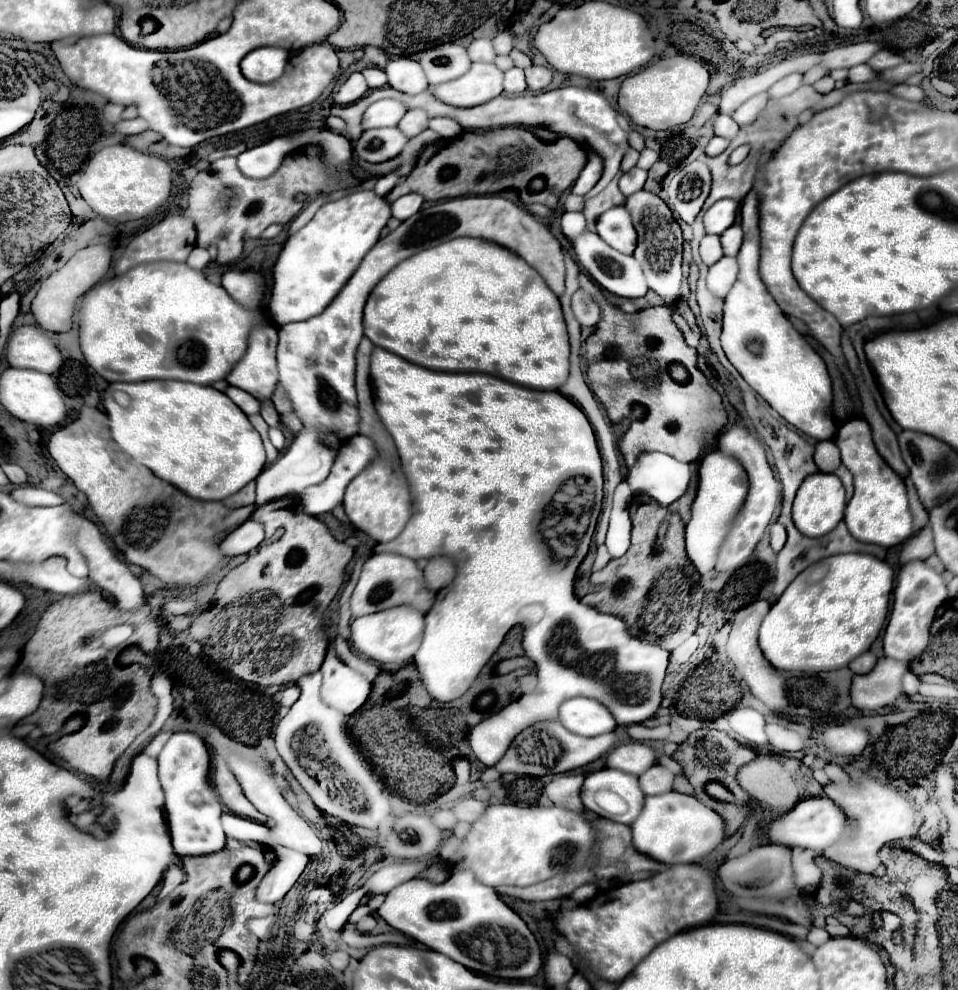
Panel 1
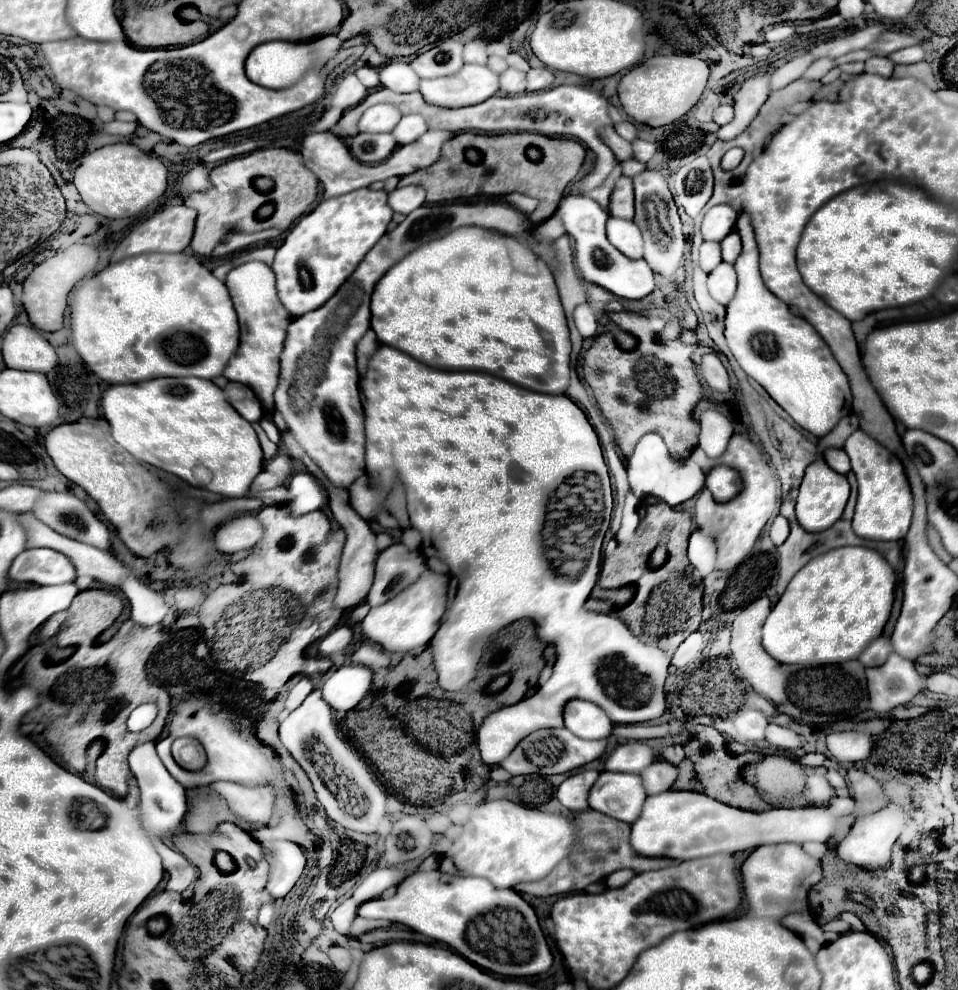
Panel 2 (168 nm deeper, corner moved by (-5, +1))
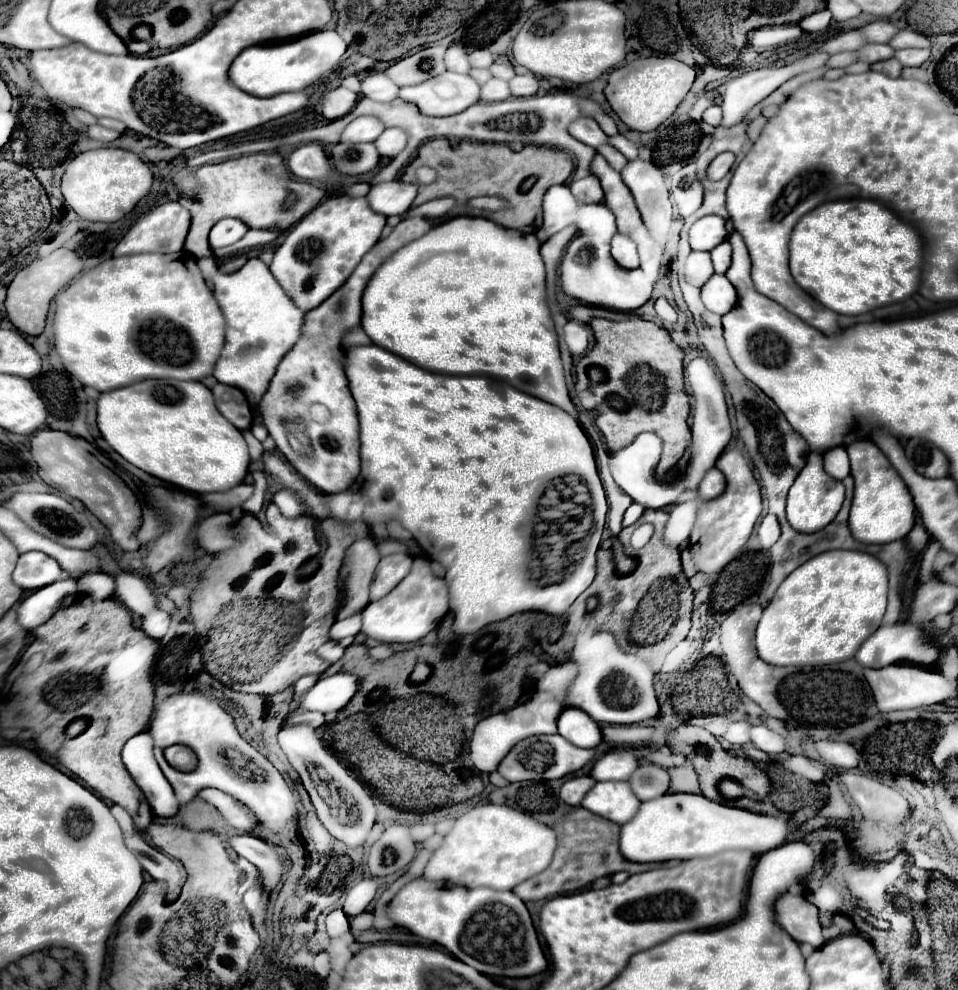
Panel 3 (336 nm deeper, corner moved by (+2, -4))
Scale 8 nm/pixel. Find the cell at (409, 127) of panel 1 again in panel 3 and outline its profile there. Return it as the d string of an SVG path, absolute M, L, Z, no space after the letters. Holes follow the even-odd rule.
M387 128L375 140L375 146L377 146L377 150L379 150L381 156L395 158L407 146L407 134L405 134L405 130L399 130L399 128Z

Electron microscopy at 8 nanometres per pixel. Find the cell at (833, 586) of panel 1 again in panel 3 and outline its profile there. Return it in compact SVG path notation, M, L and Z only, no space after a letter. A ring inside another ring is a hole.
M823 552L795 568L763 610L757 626L759 658L773 666L799 668L845 662L879 628L885 604L885 564L865 552Z

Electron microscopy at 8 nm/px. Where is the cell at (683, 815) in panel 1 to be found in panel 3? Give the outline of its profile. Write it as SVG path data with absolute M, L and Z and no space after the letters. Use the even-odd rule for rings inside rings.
M663 794L655 800L641 802L635 818L621 826L619 848L631 862L665 862L709 858L725 850L749 850L759 856L789 840L795 840L791 824L779 816L723 806L701 794Z

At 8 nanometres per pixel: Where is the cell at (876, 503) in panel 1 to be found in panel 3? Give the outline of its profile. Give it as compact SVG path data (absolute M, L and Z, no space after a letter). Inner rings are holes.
M871 440L851 442L845 450L849 454L851 476L855 480L853 504L849 512L849 530L853 538L865 544L887 544L905 538L915 524L915 504L897 470Z

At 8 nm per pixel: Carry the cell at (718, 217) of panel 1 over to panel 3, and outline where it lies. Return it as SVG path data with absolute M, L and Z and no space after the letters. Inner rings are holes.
M703 216L689 230L689 244L693 250L713 250L727 238L725 220L721 216Z

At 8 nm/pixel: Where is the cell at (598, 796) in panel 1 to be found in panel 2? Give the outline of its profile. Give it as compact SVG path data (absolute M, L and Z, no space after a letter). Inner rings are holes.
M602 771L590 789L588 803L592 809L604 815L620 819L624 823L634 823L642 811L644 799L646 793L640 775Z

